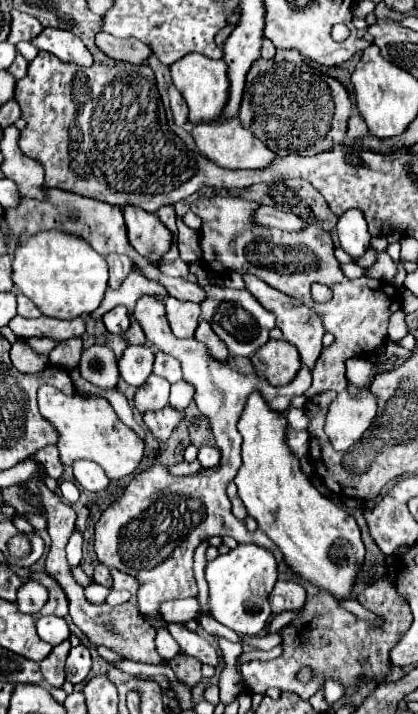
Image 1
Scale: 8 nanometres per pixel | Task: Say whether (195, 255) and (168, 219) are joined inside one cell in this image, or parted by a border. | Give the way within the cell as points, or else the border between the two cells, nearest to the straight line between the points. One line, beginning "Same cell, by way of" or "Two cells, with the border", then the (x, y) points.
Two cells, with the border (175, 236), (178, 234), (176, 215)

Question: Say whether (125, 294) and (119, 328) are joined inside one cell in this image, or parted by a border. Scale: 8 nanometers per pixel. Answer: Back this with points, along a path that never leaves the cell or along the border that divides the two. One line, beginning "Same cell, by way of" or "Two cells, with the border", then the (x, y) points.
Two cells, with the border (102, 319), (105, 312), (120, 305), (125, 306), (128, 313), (131, 314)

